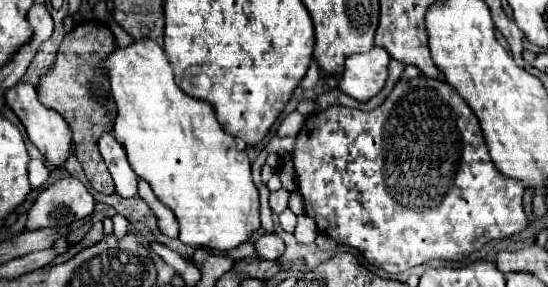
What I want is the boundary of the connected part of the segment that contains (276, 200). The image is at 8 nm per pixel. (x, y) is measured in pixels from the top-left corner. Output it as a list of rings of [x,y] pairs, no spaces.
[[[287,189],[273,191],[271,197],[269,197],[269,205],[271,205],[273,213],[277,213],[277,215],[287,209],[287,201],[289,201],[289,191],[287,191]]]

